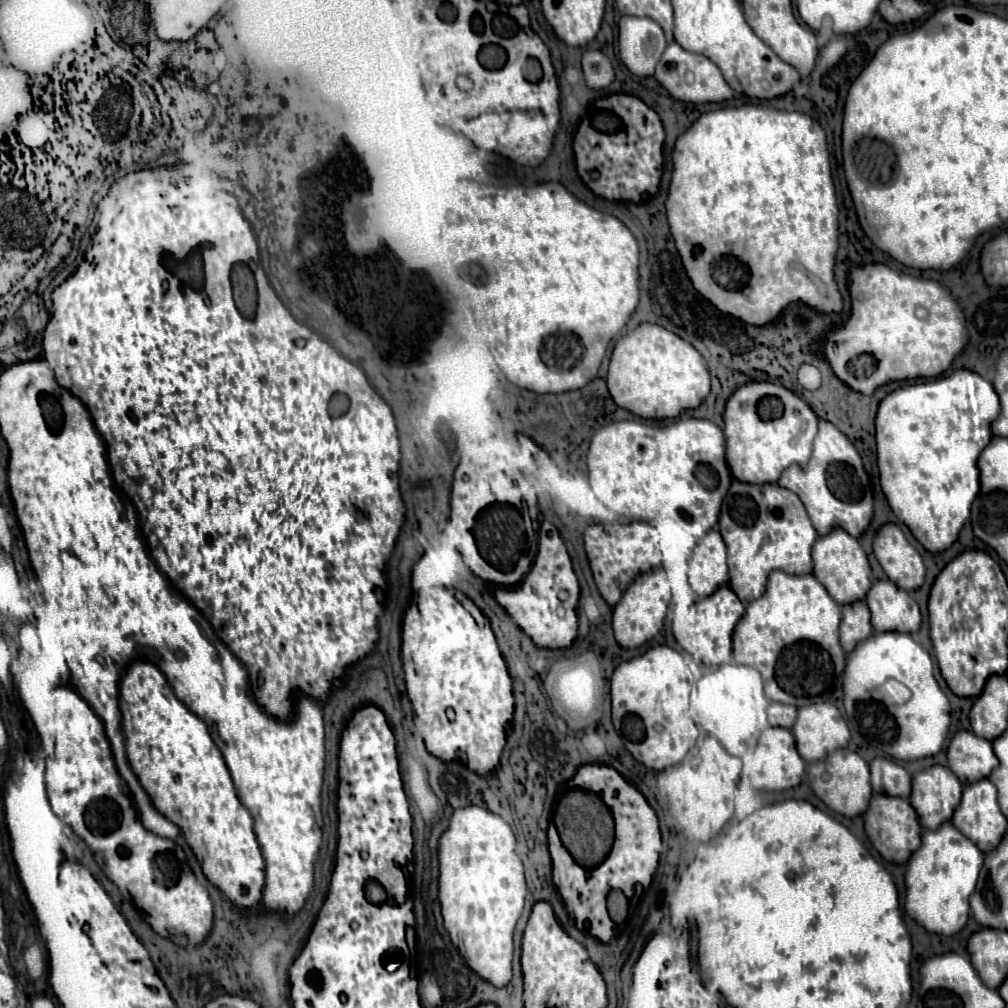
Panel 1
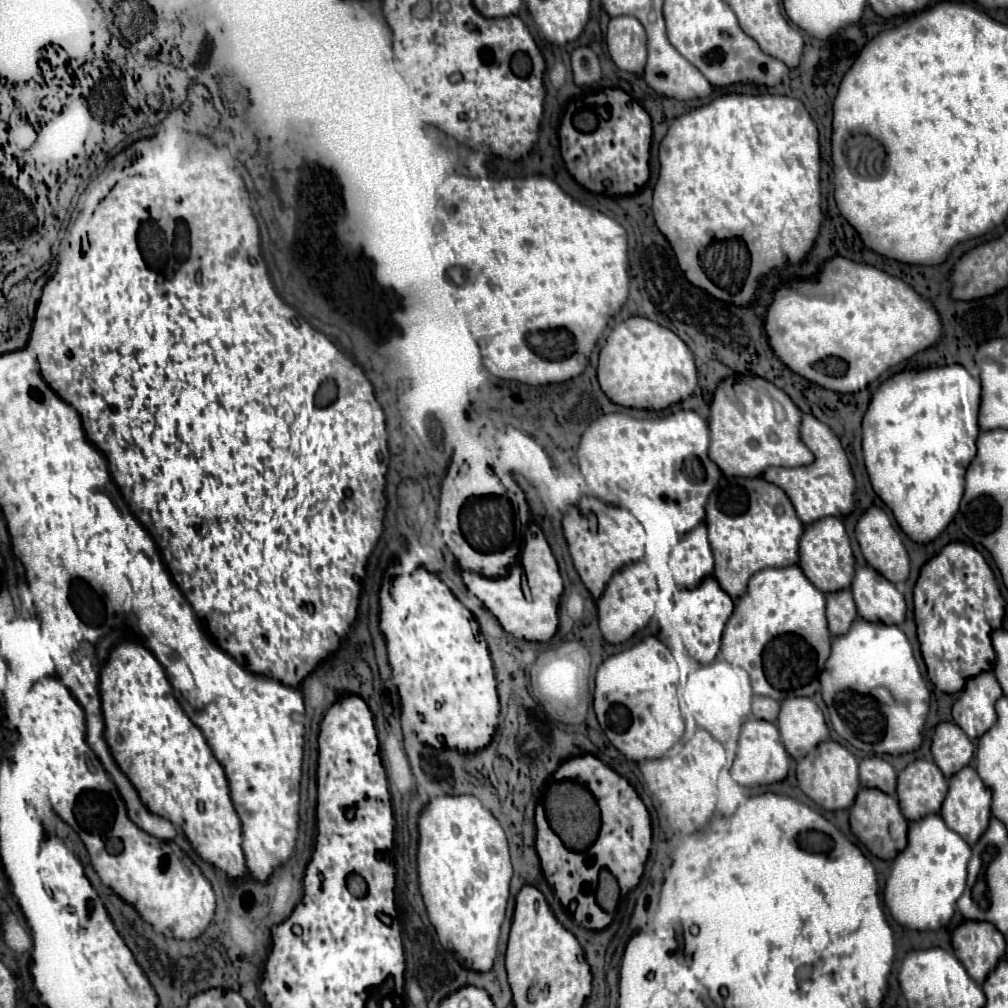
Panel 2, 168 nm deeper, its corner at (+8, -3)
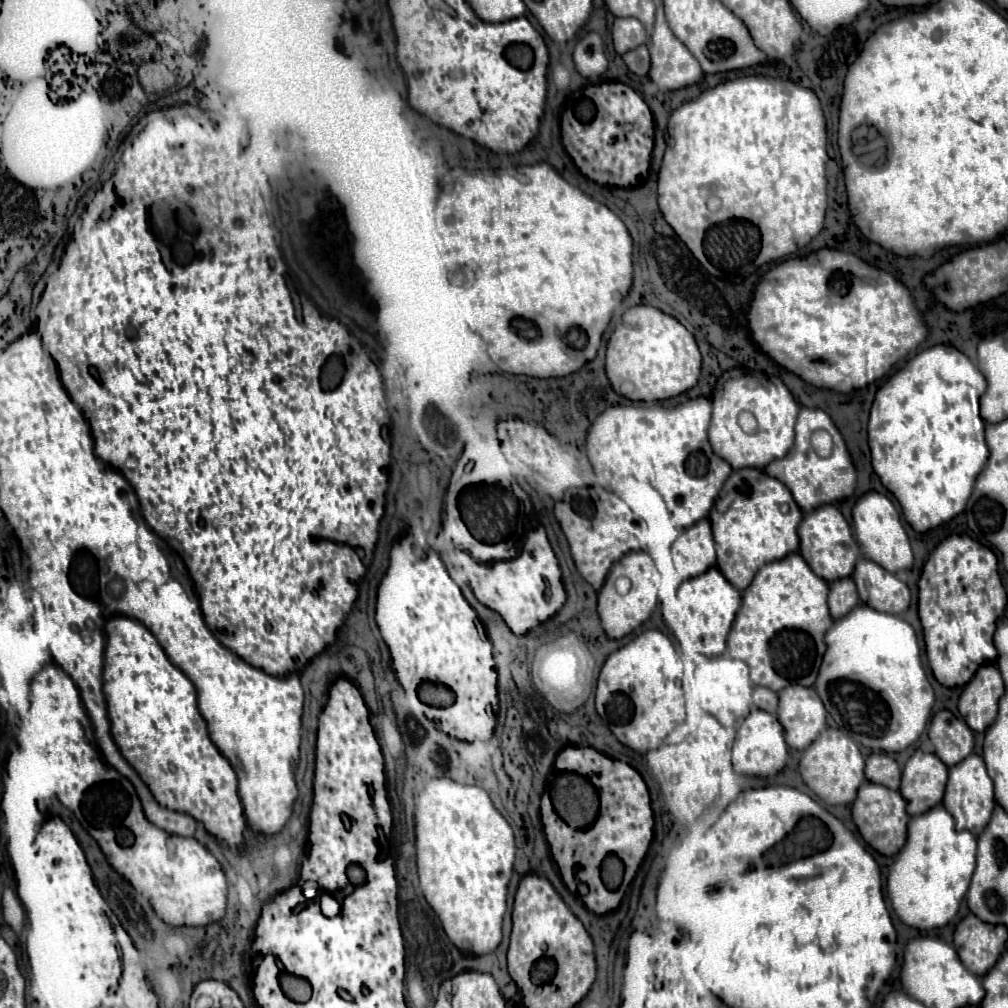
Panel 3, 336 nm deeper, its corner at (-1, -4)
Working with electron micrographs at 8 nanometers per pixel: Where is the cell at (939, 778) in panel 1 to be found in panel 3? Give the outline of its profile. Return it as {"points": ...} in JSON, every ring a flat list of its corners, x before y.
{"points":[[916,750,902,770,900,794,908,802,908,814,918,816,936,806,944,798,944,786,948,780,946,764,936,756]]}

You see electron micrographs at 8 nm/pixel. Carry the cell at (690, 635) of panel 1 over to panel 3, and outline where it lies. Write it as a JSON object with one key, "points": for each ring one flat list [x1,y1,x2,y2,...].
{"points":[[712,566,704,574,684,580,676,590,674,608,662,614,664,622,674,632,684,652,692,650,696,654,712,658,726,652,726,636,740,608,740,600,742,600,740,592,724,578,724,574,716,566]]}

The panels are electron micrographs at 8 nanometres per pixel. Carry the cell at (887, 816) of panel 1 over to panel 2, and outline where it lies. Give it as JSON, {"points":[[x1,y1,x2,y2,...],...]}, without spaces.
{"points":[[861,789,851,811,849,811,851,831,859,837,859,841,867,847,867,851,883,861,893,861,903,847,907,847,907,829,909,823,899,809,899,801,879,789]]}

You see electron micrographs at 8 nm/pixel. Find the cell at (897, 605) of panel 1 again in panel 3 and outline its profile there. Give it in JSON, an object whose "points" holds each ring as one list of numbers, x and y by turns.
{"points":[[860,558,856,562,852,580,856,582,860,600,878,612,902,614,910,606,908,586,868,558]]}

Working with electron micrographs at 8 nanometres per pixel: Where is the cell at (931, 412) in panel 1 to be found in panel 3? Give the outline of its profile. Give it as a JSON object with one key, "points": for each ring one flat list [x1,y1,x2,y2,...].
{"points":[[938,344,908,360,908,364,892,374,876,392,868,420,868,446,872,452,872,466,882,484,900,502,906,522,916,532,936,528,966,508,974,482,988,460,984,420,980,418,978,406,984,390,986,378,968,360,968,356,950,344]]}

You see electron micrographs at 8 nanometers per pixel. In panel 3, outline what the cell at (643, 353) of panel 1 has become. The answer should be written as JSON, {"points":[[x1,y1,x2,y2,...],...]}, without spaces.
{"points":[[632,306,624,312,622,320,616,324,606,350,606,374,610,378,612,388,616,394,626,396,634,402,654,402,678,396,690,390,700,376,700,352,696,346,694,336,670,314,662,314,658,308,652,306]]}

